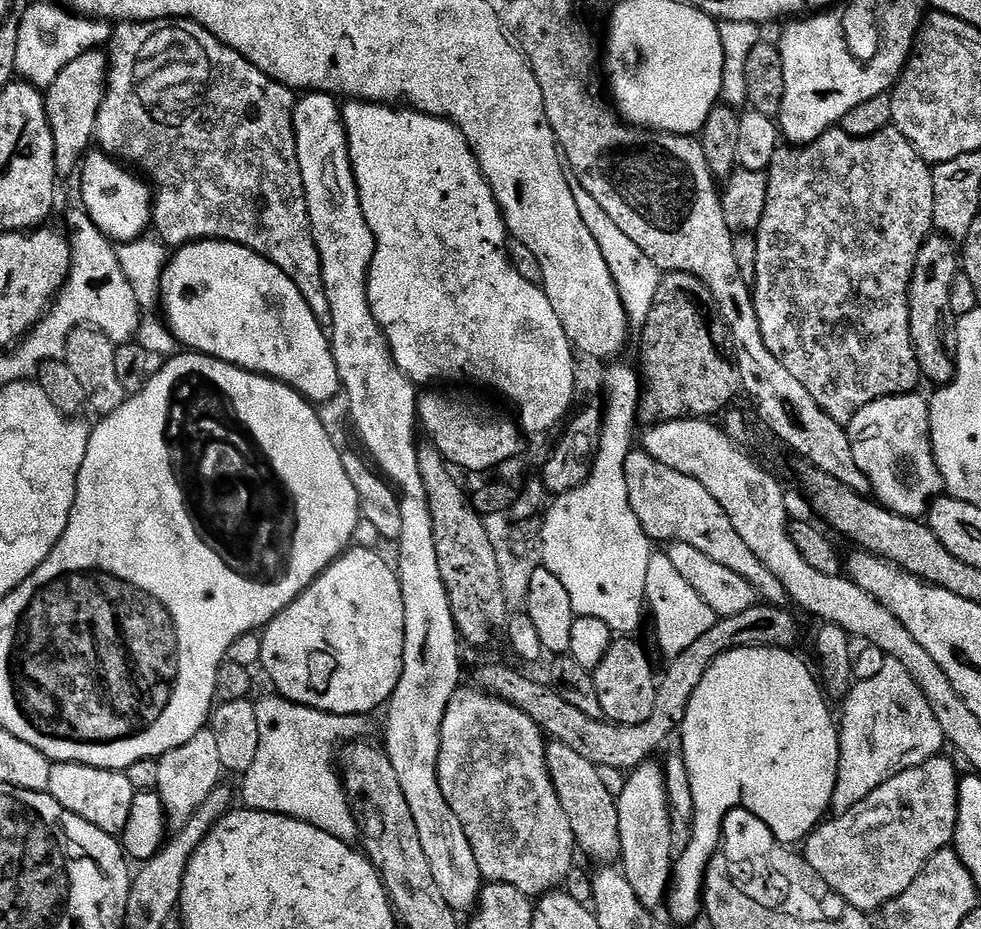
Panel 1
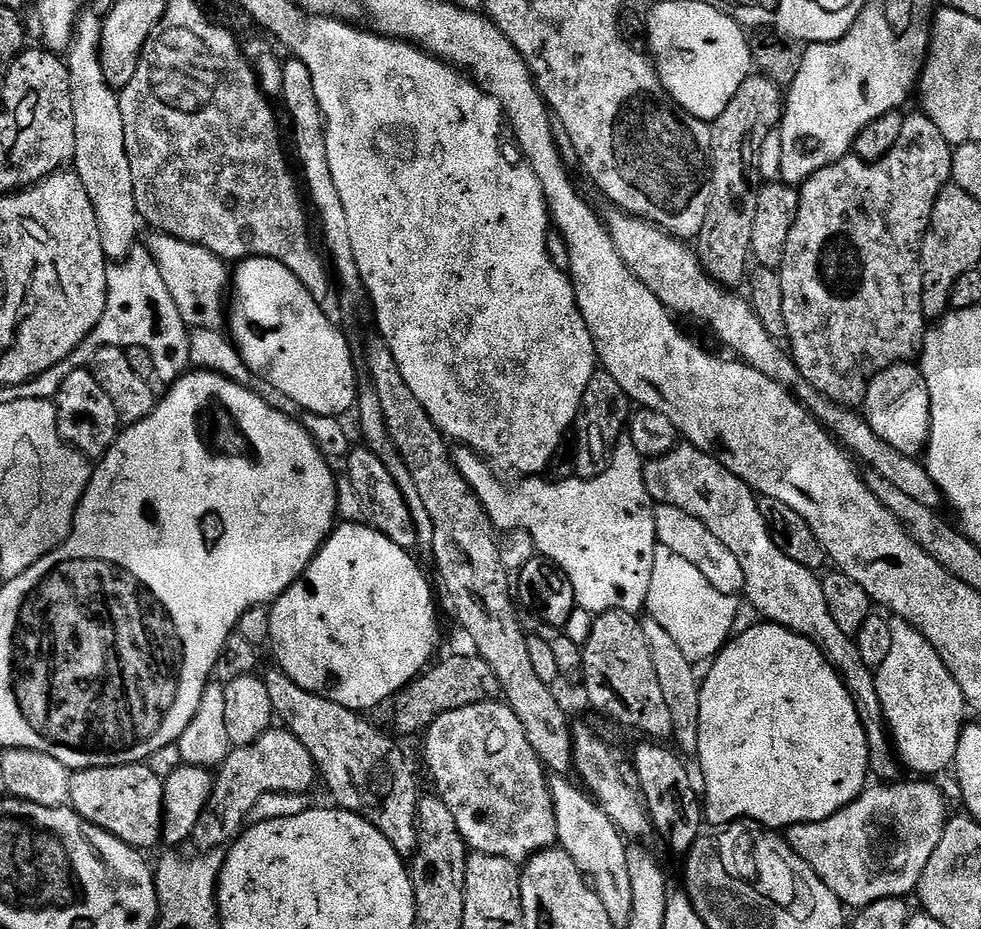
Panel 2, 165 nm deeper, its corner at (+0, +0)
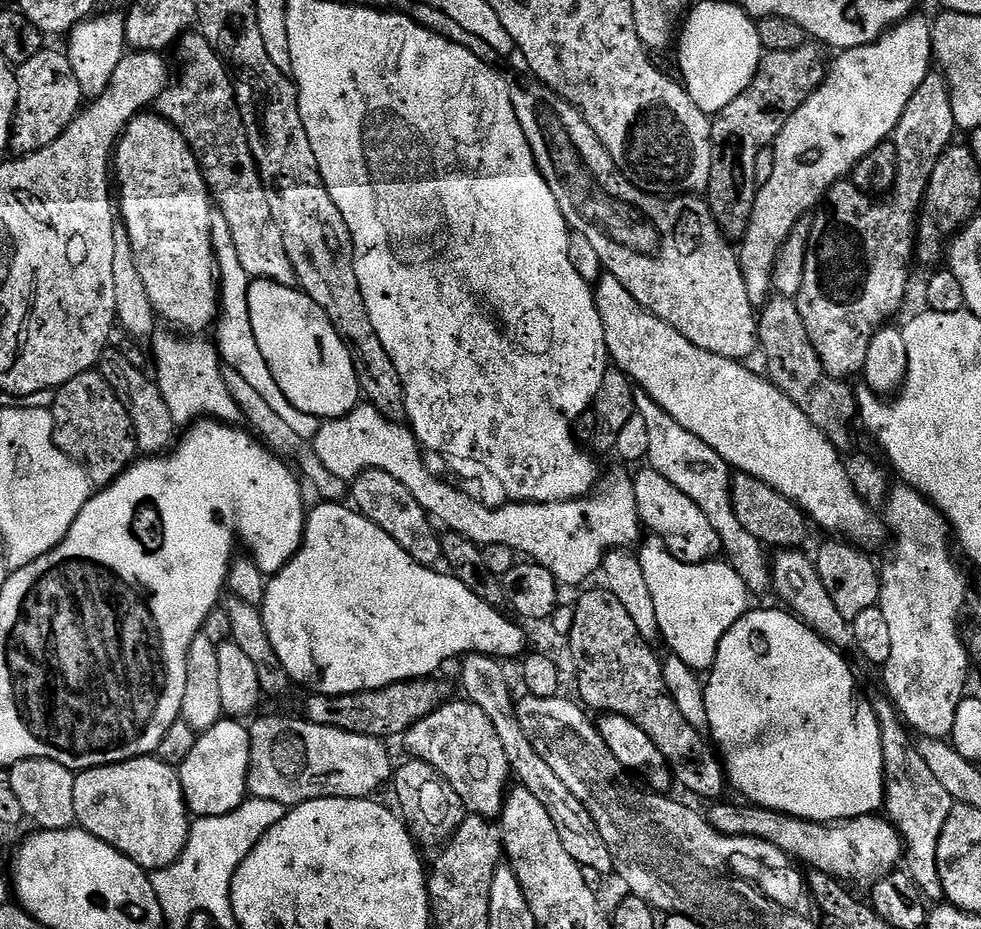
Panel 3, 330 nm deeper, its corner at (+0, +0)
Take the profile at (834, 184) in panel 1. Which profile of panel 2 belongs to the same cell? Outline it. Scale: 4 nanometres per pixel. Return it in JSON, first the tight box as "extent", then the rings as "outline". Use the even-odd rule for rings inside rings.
{"extent":[778,110,954,406],"outline":[[[916,110],[913,116],[904,116],[904,125],[894,142],[894,146],[880,160],[871,162],[861,160],[855,154],[844,156],[835,160],[830,166],[818,170],[799,185],[800,205],[796,210],[794,224],[786,238],[786,246],[782,253],[782,262],[778,269],[778,287],[782,294],[782,318],[786,333],[787,347],[790,349],[792,361],[796,363],[797,370],[824,396],[828,396],[836,404],[856,406],[868,393],[868,384],[877,372],[886,370],[895,364],[911,361],[919,353],[926,331],[926,317],[922,306],[922,270],[920,269],[920,243],[924,240],[924,231],[934,210],[934,202],[940,191],[952,178],[952,154],[954,148],[942,138],[938,126],[930,122],[923,111]]]}

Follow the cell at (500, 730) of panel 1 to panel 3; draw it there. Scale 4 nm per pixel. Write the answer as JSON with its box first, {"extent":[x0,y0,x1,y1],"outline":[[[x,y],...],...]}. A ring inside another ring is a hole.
{"extent":[402,698,510,818],"outline":[[[464,698],[443,703],[405,732],[402,742],[412,751],[409,753],[415,759],[425,760],[434,766],[434,770],[438,770],[446,782],[458,790],[458,798],[462,798],[465,809],[471,815],[496,818],[503,813],[504,798],[510,788],[506,750],[494,722],[477,704],[471,704]]]}

